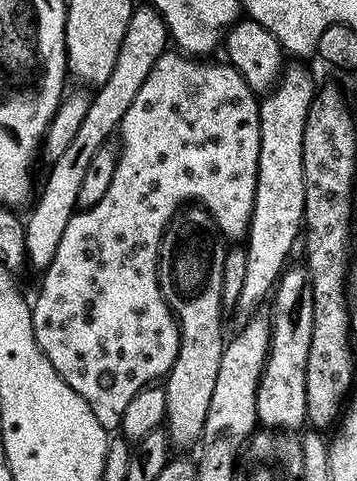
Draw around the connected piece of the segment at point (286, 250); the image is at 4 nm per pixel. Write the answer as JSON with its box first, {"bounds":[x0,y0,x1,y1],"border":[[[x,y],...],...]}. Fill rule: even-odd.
{"bounds":[238,63,317,315],"border":[[[293,63],[288,64],[283,72],[279,74],[279,81],[270,93],[266,94],[259,102],[259,134],[261,135],[261,147],[259,148],[259,158],[257,159],[257,191],[255,192],[255,206],[253,207],[253,215],[251,216],[251,227],[247,231],[245,238],[245,248],[247,251],[248,270],[245,271],[245,283],[241,290],[239,299],[238,312],[243,312],[243,315],[251,315],[256,312],[255,309],[263,301],[263,296],[270,294],[274,290],[285,266],[288,264],[287,256],[291,253],[291,248],[295,245],[295,240],[300,240],[301,230],[303,228],[303,208],[305,207],[305,183],[303,182],[303,144],[305,143],[305,119],[309,115],[309,107],[313,103],[317,92],[317,84],[311,78],[311,73],[306,69],[306,64]]]}

